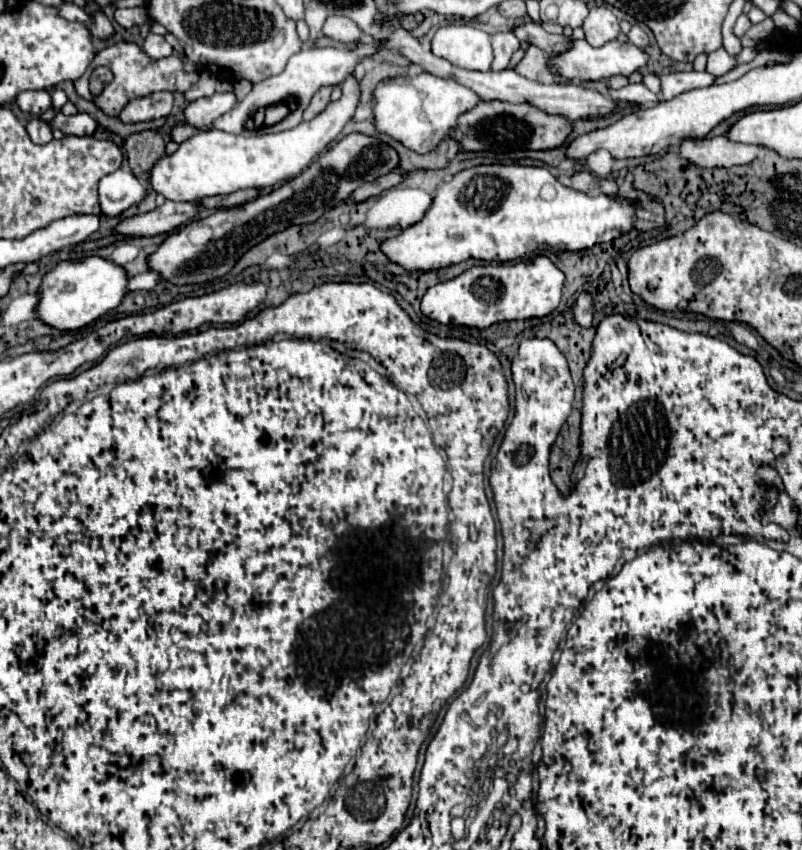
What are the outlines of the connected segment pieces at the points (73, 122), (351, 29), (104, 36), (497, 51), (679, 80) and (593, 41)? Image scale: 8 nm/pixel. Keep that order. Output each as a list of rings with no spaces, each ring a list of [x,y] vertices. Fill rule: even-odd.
[[[57,112],[55,120],[51,122],[53,128],[59,128],[63,134],[71,134],[71,136],[93,136],[99,126],[97,120],[93,120],[89,114],[85,112],[77,112],[73,116],[65,116],[61,112]]]
[[[331,16],[323,26],[323,34],[337,42],[357,42],[363,36],[361,28],[357,28],[357,24],[345,16]]]
[[[95,12],[93,14],[89,30],[99,40],[109,40],[113,36],[113,24],[111,24],[111,20],[103,12]]]
[[[499,32],[491,38],[491,44],[493,44],[493,54],[495,54],[491,70],[495,72],[505,70],[509,66],[511,56],[519,50],[519,40],[511,32]]]
[[[675,72],[661,76],[661,96],[663,100],[671,100],[683,92],[695,88],[707,88],[717,80],[717,76],[709,72]]]
[[[605,6],[591,8],[589,16],[583,22],[583,30],[585,30],[585,40],[591,46],[599,48],[619,36],[619,20]]]

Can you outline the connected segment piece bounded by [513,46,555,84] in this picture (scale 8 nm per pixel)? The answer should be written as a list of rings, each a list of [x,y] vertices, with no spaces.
[[[529,46],[525,50],[525,56],[513,70],[517,74],[521,74],[529,80],[537,80],[541,84],[553,84],[553,80],[555,80],[547,68],[547,54],[543,50],[539,50],[537,46]]]

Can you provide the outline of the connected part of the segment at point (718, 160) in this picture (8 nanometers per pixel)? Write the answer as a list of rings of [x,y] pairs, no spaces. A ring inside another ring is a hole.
[[[725,136],[705,140],[685,140],[681,144],[681,158],[701,168],[731,168],[739,164],[751,164],[761,152],[757,144],[731,142]]]

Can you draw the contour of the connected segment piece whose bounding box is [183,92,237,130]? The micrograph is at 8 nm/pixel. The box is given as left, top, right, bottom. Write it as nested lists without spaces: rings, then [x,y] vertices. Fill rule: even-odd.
[[[231,92],[213,94],[211,98],[193,100],[183,110],[185,124],[199,128],[199,130],[205,130],[205,128],[209,128],[209,124],[213,124],[213,120],[217,120],[219,116],[229,112],[235,106],[235,102],[237,102],[237,98]]]

